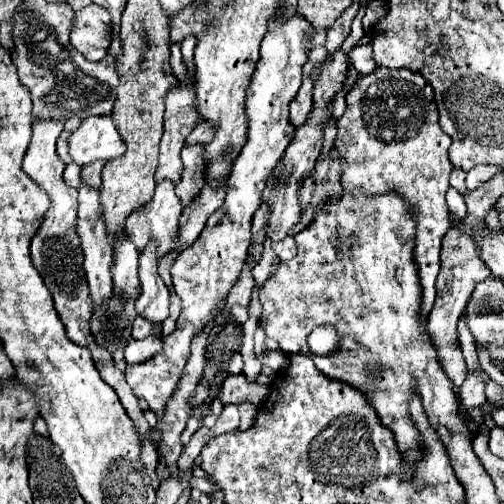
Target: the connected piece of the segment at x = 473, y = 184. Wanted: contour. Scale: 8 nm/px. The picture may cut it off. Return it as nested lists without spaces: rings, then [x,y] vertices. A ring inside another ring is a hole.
[[[477,166],[477,168],[471,168],[469,174],[467,174],[467,188],[475,190],[475,188],[479,188],[481,182],[491,180],[499,172],[501,172],[501,168],[493,168],[493,166]]]

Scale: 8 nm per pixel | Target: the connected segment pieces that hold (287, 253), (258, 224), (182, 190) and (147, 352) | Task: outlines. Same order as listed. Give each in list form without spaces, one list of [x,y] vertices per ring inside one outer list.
[[[286,236],[283,240],[272,244],[273,251],[282,261],[292,259],[297,253],[296,247],[292,236]]]
[[[261,204],[261,206],[257,208],[257,212],[253,214],[253,226],[251,226],[251,234],[253,234],[253,244],[263,244],[263,240],[265,240],[267,214],[269,214],[269,206],[267,206],[267,204]]]
[[[195,144],[195,146],[183,146],[183,152],[181,152],[181,158],[183,158],[183,178],[181,182],[175,186],[175,192],[179,196],[179,200],[183,202],[183,208],[187,208],[195,198],[197,194],[201,192],[205,180],[203,180],[203,148],[201,144]]]
[[[151,334],[149,338],[129,342],[125,348],[125,360],[127,364],[139,364],[143,360],[149,360],[149,356],[155,356],[157,352],[161,352],[161,338]]]

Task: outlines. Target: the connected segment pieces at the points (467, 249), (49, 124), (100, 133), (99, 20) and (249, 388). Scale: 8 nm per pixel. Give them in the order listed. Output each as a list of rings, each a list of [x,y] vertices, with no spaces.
[[[451,227],[451,230],[443,236],[443,248],[441,248],[441,272],[437,278],[437,298],[435,306],[429,314],[427,320],[427,332],[433,340],[433,346],[437,348],[437,360],[441,360],[441,368],[445,368],[445,374],[449,380],[453,380],[453,388],[457,388],[457,400],[461,402],[459,396],[459,386],[465,380],[465,360],[461,354],[459,346],[459,332],[457,332],[457,322],[461,312],[465,310],[465,302],[469,300],[473,288],[477,282],[485,280],[489,276],[489,268],[485,268],[485,262],[479,260],[479,248],[475,246],[473,238],[463,234],[461,230]]]
[[[33,120],[33,136],[31,136],[31,142],[29,142],[29,148],[27,148],[27,154],[25,154],[25,160],[23,160],[23,170],[25,174],[29,174],[31,180],[35,180],[49,196],[51,200],[51,206],[45,214],[45,222],[43,226],[39,228],[39,232],[33,236],[31,240],[31,258],[33,258],[33,264],[37,268],[37,272],[41,274],[45,286],[51,290],[53,294],[53,300],[55,300],[55,310],[59,314],[59,318],[63,320],[65,324],[65,330],[67,330],[67,336],[69,338],[75,338],[77,334],[81,336],[93,336],[91,334],[91,300],[89,300],[89,286],[87,286],[87,280],[85,280],[85,270],[83,270],[83,256],[81,256],[81,244],[77,240],[77,190],[67,186],[63,182],[63,170],[65,170],[65,164],[59,160],[57,152],[55,152],[55,140],[57,136],[63,132],[63,120]]]
[[[91,116],[69,136],[69,154],[79,166],[87,166],[95,160],[109,162],[125,154],[125,142],[111,116]]]
[[[89,4],[75,12],[75,28],[71,44],[87,60],[101,60],[111,46],[111,18],[109,12],[97,4]]]
[[[243,374],[229,376],[219,390],[217,398],[221,400],[223,406],[227,404],[241,404],[241,402],[251,402],[254,405],[262,405],[269,397],[271,388],[268,385],[251,384]]]

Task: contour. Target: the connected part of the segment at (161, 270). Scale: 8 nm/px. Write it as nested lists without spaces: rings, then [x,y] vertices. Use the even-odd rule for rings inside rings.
[[[171,252],[162,256],[158,260],[158,273],[162,279],[171,279],[170,270],[176,260],[176,257],[179,256],[180,252]]]

